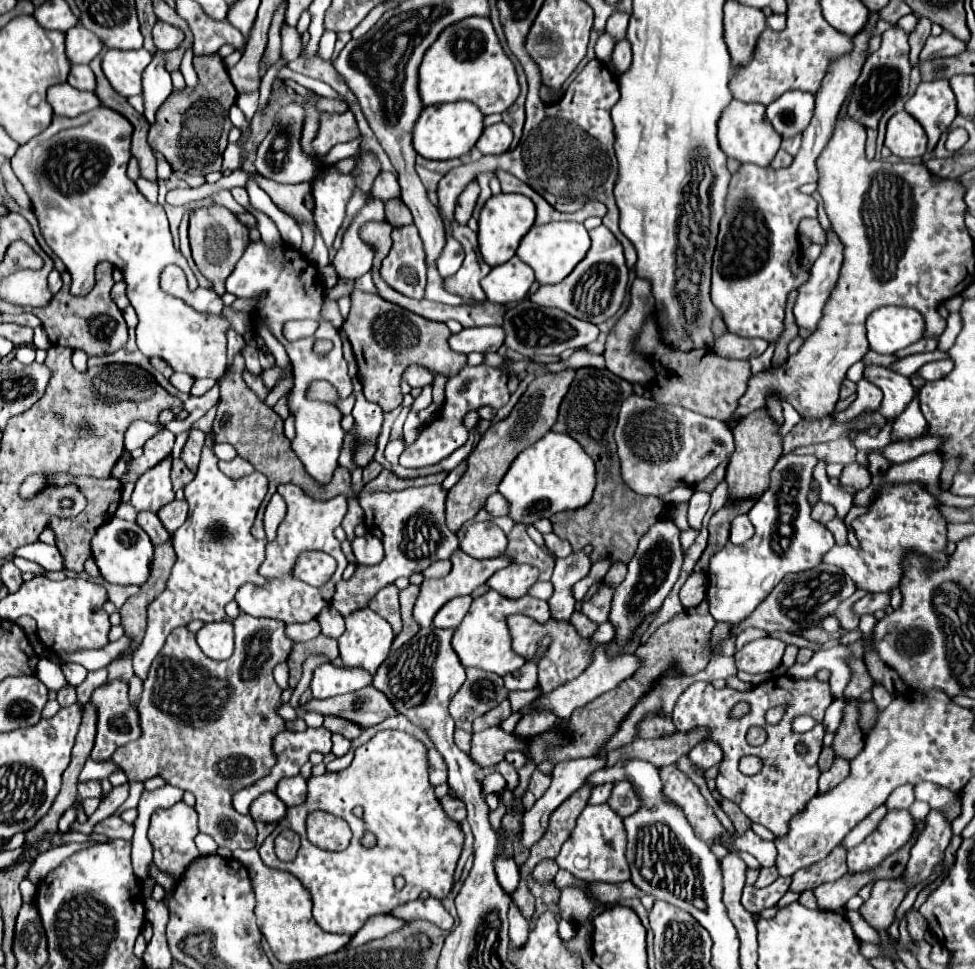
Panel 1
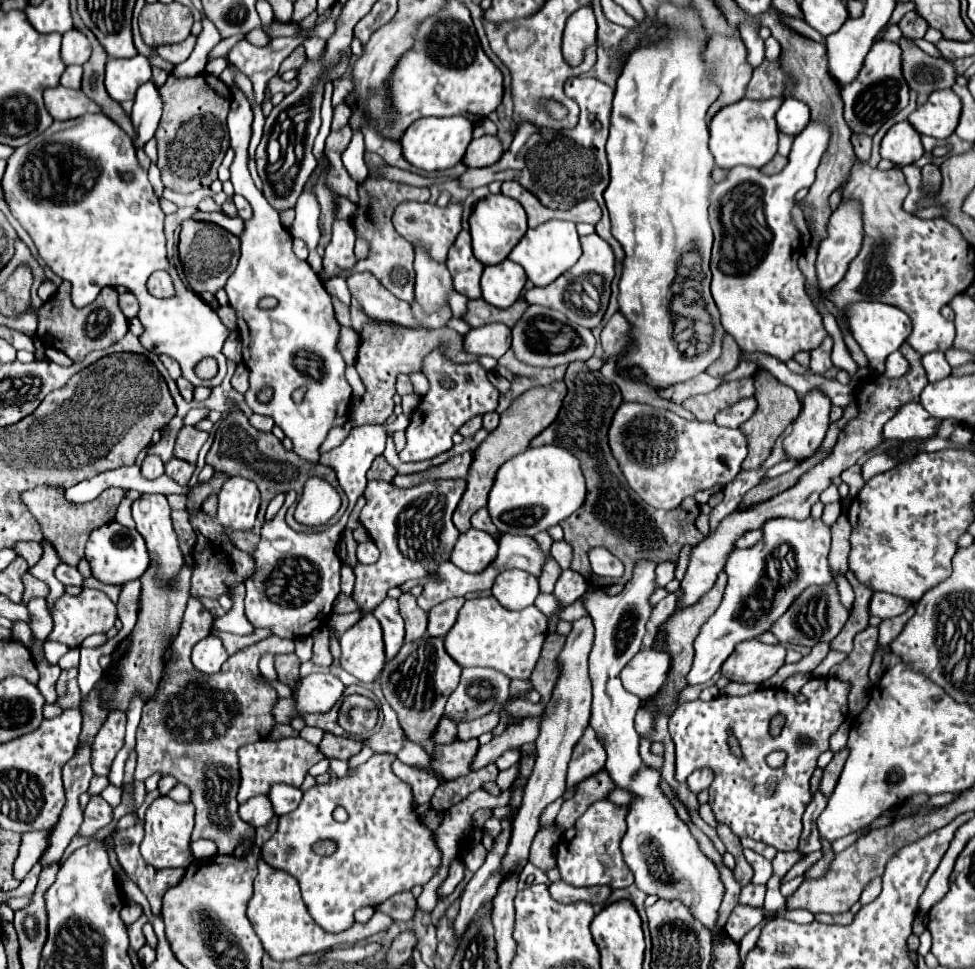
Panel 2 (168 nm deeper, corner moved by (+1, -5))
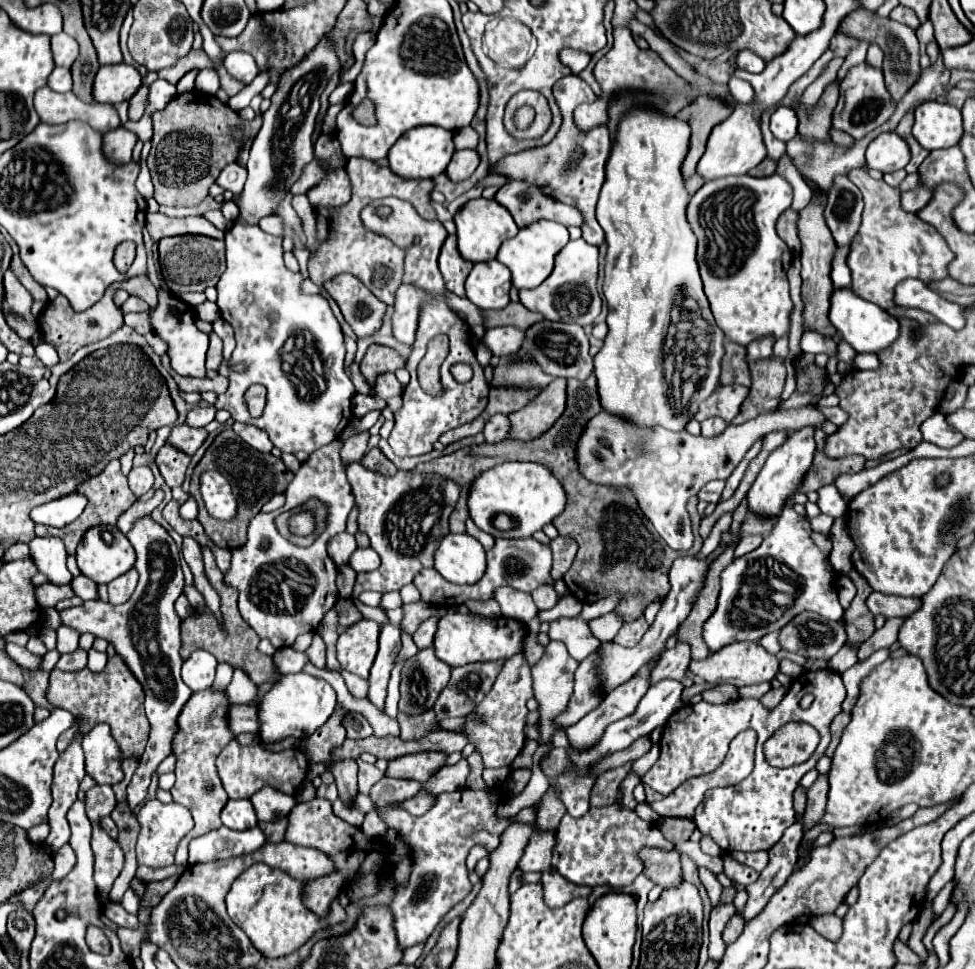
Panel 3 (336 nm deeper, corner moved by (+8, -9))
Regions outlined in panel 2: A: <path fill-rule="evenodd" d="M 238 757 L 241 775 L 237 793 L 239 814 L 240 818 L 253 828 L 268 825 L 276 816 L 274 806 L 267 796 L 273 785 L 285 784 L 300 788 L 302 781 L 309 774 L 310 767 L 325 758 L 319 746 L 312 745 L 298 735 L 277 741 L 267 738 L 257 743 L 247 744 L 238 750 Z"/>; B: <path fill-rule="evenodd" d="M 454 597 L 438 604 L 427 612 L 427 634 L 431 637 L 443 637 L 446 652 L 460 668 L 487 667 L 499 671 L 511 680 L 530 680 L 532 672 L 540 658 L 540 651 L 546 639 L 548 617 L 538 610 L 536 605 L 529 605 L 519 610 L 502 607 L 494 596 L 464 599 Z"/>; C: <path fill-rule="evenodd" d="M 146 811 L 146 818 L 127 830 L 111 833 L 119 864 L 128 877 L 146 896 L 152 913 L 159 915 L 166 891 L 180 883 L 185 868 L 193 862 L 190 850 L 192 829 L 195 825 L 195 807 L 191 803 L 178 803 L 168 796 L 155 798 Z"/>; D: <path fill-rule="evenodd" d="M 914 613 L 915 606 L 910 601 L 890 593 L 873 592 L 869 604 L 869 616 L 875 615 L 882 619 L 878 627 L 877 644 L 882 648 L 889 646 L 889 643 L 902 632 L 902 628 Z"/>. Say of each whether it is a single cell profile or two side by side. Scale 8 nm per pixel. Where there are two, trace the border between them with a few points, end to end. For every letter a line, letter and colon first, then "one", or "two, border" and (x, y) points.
A: two, border (266, 796), (258, 794), (239, 804)
B: two, border (465, 600), (459, 609), (457, 619), (443, 638)
C: two, border (143, 822), (144, 833), (139, 844), (141, 856), (157, 869), (184, 869)
D: two, border (911, 604), (896, 616), (882, 620)

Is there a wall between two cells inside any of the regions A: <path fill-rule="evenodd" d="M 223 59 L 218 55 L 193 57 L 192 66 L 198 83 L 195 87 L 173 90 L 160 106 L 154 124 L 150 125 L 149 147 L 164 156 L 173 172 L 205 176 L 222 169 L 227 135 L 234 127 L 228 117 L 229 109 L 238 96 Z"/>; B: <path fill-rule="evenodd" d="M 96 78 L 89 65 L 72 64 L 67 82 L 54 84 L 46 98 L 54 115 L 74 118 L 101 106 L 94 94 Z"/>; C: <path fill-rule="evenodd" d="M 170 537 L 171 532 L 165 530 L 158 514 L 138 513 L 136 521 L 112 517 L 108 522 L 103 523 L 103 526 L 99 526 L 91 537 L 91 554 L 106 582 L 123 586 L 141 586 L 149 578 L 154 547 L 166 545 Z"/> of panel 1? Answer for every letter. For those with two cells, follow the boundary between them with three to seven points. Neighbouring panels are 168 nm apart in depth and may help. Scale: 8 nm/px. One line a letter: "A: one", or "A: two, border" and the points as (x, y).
A: one
B: two, border (67, 83), (77, 89), (93, 91)
C: two, border (136, 520), (136, 523), (154, 546)

